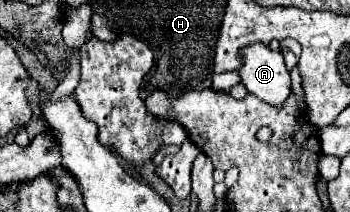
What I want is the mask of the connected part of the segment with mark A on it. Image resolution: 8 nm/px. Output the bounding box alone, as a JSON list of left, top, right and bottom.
[237,43,291,105]

